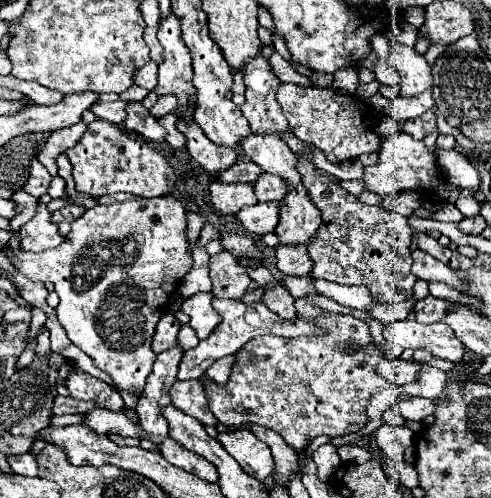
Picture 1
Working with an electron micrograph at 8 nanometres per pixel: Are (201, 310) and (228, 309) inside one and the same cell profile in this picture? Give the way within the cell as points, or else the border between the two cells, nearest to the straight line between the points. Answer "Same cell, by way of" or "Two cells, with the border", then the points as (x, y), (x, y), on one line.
Two cells, with the border (201, 340), (208, 338), (222, 320), (216, 308), (213, 308), (212, 301), (214, 297)

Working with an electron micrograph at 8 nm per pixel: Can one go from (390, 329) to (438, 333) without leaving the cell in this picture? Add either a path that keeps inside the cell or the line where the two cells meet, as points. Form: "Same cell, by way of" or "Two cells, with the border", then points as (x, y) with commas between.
Same cell, by way of (418, 339)

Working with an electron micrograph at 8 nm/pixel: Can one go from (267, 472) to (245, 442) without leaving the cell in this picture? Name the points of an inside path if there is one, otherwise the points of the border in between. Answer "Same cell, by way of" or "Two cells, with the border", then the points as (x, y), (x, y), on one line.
Same cell, by way of (260, 464)

